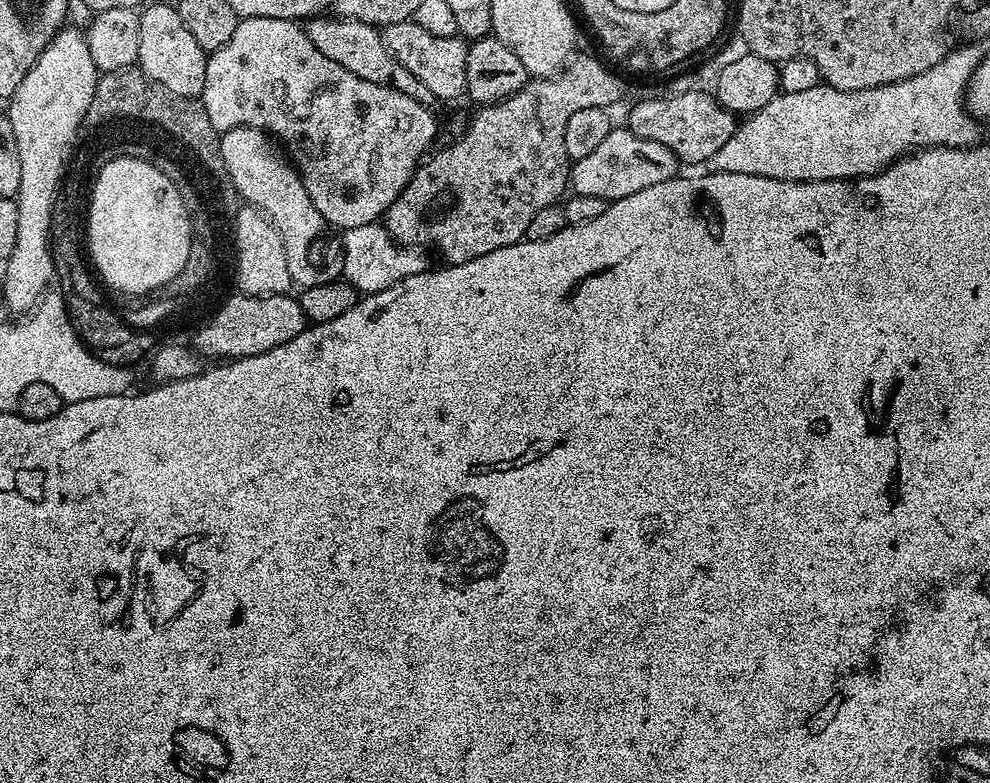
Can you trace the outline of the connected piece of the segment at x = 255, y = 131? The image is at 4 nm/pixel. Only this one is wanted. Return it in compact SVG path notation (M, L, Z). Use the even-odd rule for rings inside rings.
M231 128L224 134L227 137L224 140L224 157L233 180L236 180L248 199L260 204L260 209L278 230L282 246L286 246L286 266L290 266L293 285L305 289L337 279L337 269L335 272L330 265L319 264L312 257L316 239L326 231L322 214L318 214L314 202L310 202L310 194L306 194L300 173L285 159L281 149L270 139L269 133L259 128Z

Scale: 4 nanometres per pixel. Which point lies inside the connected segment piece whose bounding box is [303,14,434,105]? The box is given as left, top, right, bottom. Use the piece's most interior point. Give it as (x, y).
(357, 45)

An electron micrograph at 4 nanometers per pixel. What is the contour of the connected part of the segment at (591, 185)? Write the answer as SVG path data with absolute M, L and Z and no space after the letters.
M616 126L610 134L606 134L597 148L586 154L586 158L571 165L570 188L575 195L591 194L594 198L611 202L630 194L638 194L638 190L646 190L646 186L658 186L671 180L677 175L676 167L676 155L666 150L662 142L650 142L650 138L642 138L626 126Z

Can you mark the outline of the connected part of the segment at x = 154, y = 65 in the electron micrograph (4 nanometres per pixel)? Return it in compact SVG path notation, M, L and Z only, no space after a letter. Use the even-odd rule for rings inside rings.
M171 3L152 4L140 12L138 34L138 67L148 79L170 90L175 96L196 98L203 93L209 53L198 46L194 34L186 30L186 22L178 18L178 10Z

